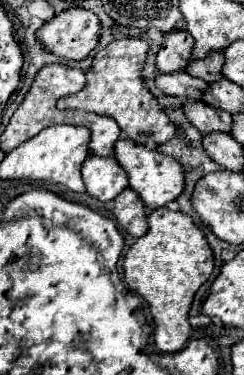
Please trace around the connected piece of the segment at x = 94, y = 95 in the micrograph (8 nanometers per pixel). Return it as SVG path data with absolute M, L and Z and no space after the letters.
M123 38L111 42L105 50L99 50L89 72L87 86L71 96L63 96L57 102L59 110L79 108L85 112L95 112L103 116L111 116L121 126L125 138L135 140L137 144L165 144L175 136L175 124L171 124L169 116L161 110L157 98L143 84L141 70L145 66L145 58L149 52L149 44L143 38Z

